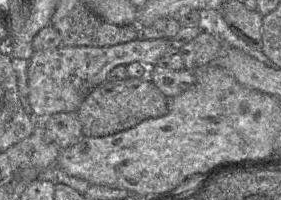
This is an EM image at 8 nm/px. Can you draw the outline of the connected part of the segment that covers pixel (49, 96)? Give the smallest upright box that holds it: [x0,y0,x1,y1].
[28,39,175,119]

